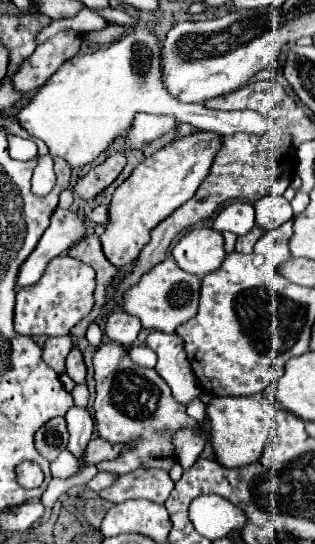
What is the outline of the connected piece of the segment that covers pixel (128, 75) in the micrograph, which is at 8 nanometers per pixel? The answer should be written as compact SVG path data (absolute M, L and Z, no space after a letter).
M132 24L132 32L108 48L76 56L60 66L60 70L38 90L30 104L26 104L16 120L30 134L46 142L52 156L64 158L72 168L92 164L114 138L124 136L132 124L132 114L144 110L150 114L172 114L180 122L192 124L200 130L216 130L224 136L246 132L266 134L272 122L254 110L222 112L210 110L204 104L176 102L160 82L160 46L156 36Z

